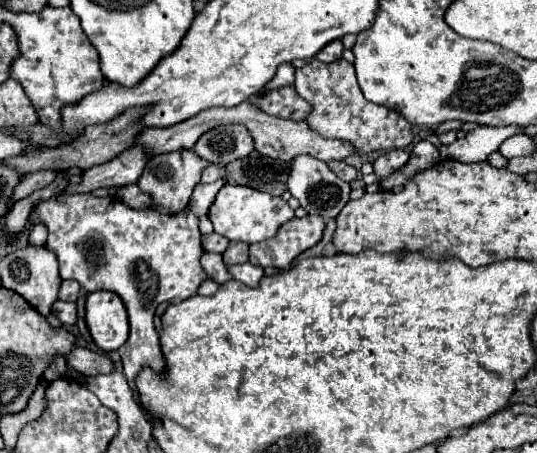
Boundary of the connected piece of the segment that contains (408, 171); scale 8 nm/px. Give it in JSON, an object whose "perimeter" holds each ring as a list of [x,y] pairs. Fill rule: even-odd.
{"perimeter":[[[422,140],[422,142],[418,142],[418,144],[414,146],[412,156],[410,156],[410,160],[406,162],[406,166],[404,166],[402,170],[394,172],[390,178],[386,178],[386,180],[382,182],[382,188],[384,188],[384,190],[392,190],[394,186],[402,186],[402,184],[408,182],[414,174],[418,174],[418,172],[422,172],[422,170],[426,170],[426,168],[430,168],[430,166],[434,166],[434,164],[438,164],[438,162],[440,162],[440,152],[438,152],[438,148],[436,148],[434,144],[430,144],[428,140]]]}

